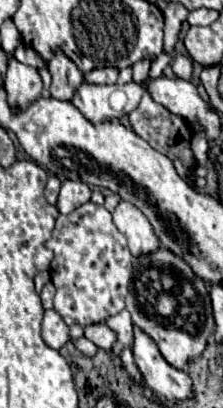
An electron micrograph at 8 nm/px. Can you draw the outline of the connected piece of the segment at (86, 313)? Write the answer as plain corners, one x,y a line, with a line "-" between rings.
83,203
69,215
59,215
47,247
55,253
51,281
57,287
55,311
67,325
101,323
125,309
131,281
131,253
125,235
113,225
111,213
97,203

